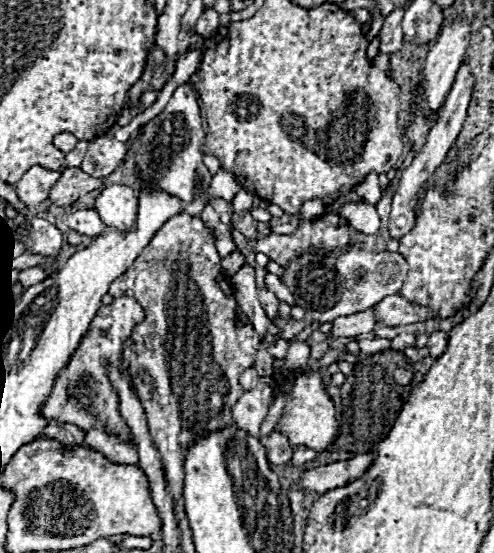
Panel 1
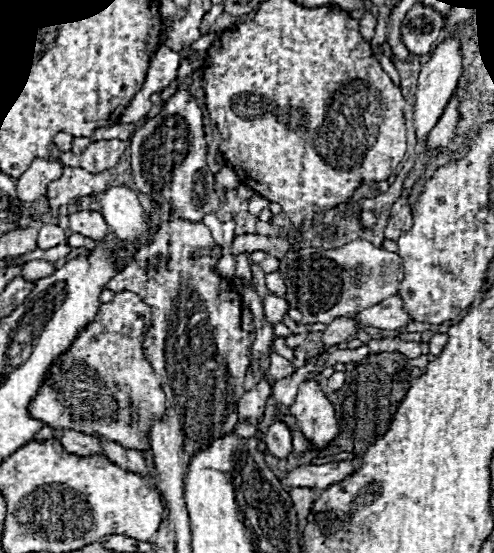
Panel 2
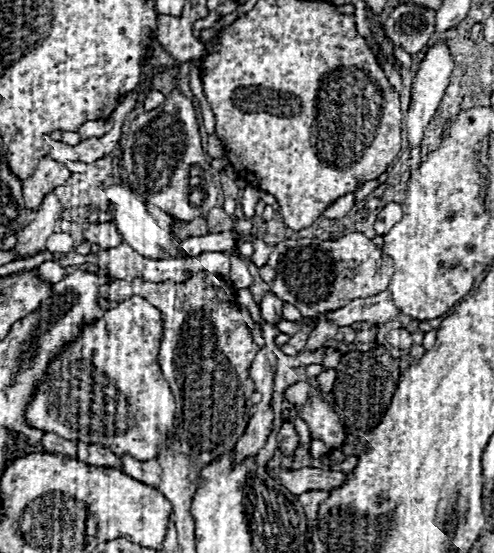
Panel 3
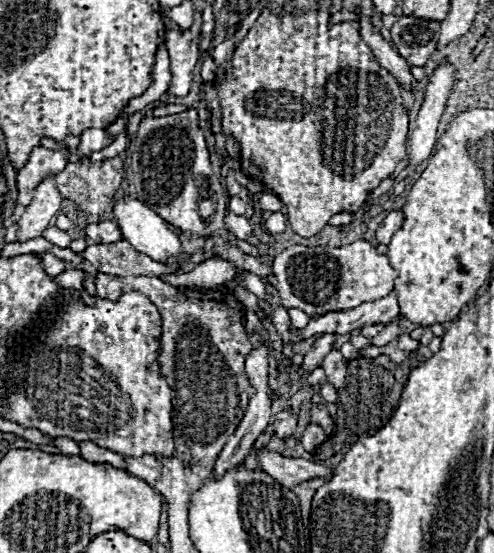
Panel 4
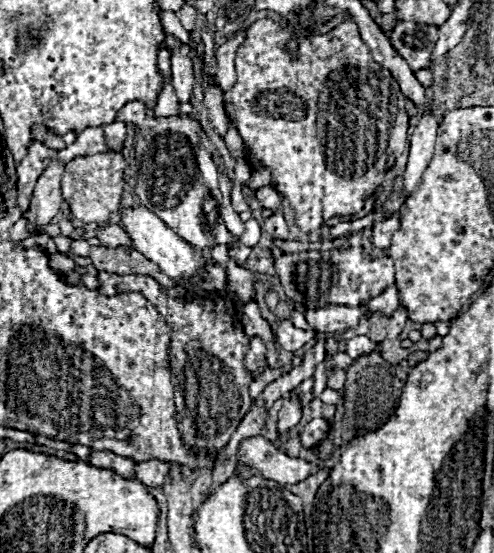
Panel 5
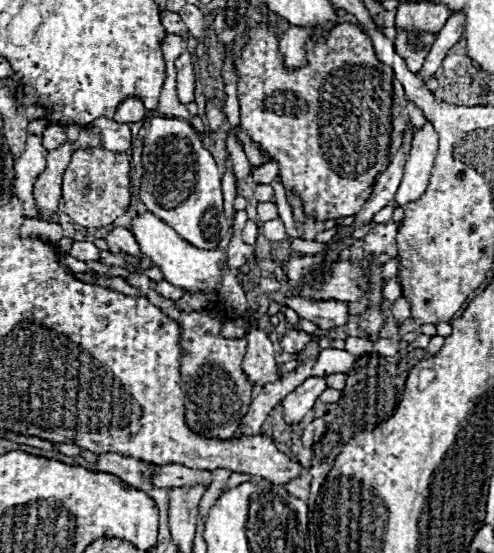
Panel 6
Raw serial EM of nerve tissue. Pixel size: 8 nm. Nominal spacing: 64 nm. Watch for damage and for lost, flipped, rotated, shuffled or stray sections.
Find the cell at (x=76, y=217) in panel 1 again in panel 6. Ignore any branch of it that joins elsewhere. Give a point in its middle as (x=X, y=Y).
(x=121, y=240)

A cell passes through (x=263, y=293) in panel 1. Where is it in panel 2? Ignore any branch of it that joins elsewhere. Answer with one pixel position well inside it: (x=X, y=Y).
(x=275, y=307)

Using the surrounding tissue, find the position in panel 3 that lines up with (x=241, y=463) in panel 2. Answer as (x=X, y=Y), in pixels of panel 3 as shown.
(x=248, y=469)

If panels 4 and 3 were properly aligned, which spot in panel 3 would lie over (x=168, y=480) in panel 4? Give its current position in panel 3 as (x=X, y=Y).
(x=175, y=486)

